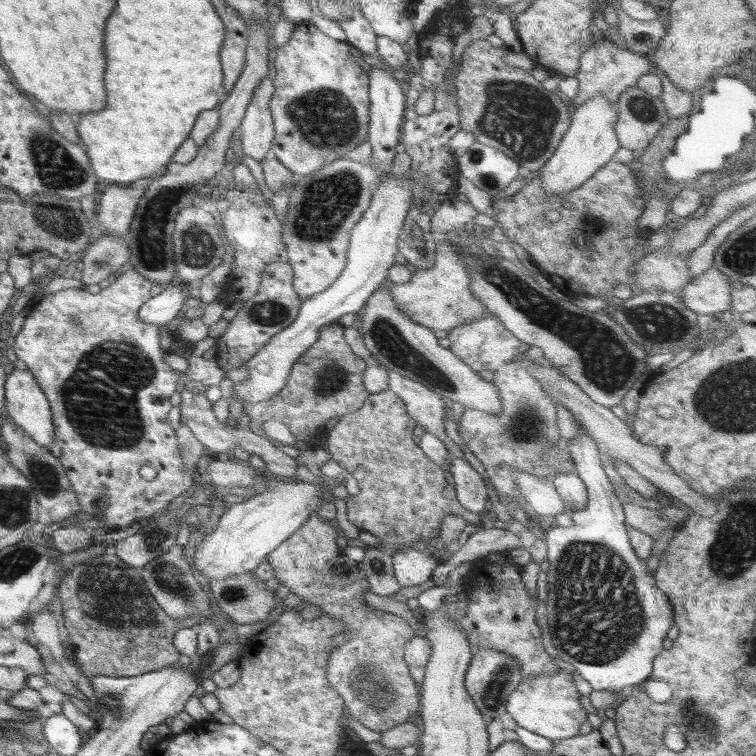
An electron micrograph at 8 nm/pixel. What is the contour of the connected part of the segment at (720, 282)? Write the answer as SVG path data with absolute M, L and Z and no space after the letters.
M713 267L681 288L681 301L698 315L723 316L732 313L728 277Z

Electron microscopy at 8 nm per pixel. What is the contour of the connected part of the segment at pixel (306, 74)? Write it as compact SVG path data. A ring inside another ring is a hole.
M304 20L296 25L292 36L288 40L288 43L282 47L277 47L275 68L276 76L273 79L274 92L269 102L269 109L271 110L271 117L273 118L273 127L275 128L275 135L271 144L270 154L273 154L286 168L289 168L294 176L310 174L315 170L318 170L321 166L335 161L337 158L346 156L347 152L350 152L353 148L356 148L358 144L367 140L368 127L370 120L370 101L369 101L369 70L371 69L368 62L364 60L364 53L358 50L355 46L352 46L348 42L338 41L324 33L322 33L317 27L315 27L310 20Z

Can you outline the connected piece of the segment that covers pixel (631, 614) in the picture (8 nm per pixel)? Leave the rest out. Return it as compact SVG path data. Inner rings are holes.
M580 426L580 435L568 442L565 448L580 479L587 488L587 506L571 517L575 528L550 524L542 529L547 548L547 560L550 567L548 576L548 630L552 644L558 656L564 662L572 664L576 673L592 685L593 690L619 692L626 688L646 682L653 670L653 660L664 650L662 641L673 624L673 608L669 598L654 584L654 578L648 574L648 565L632 549L626 533L625 512L623 503L613 492L613 484L604 472L596 441Z

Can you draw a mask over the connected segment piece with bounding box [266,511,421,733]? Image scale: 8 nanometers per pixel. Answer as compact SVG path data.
M316 511L311 512L306 522L286 540L283 540L269 555L267 561L282 586L290 588L292 594L304 599L303 606L316 604L320 607L321 615L331 616L343 622L341 633L349 639L343 645L337 645L330 655L326 665L326 679L344 700L348 715L356 721L377 733L385 732L408 720L419 717L420 693L419 686L412 679L409 666L404 658L406 643L415 636L414 630L405 619L374 609L364 600L364 592L371 591L366 573L360 570L359 561L351 561L343 557L337 543L337 531L325 518Z

